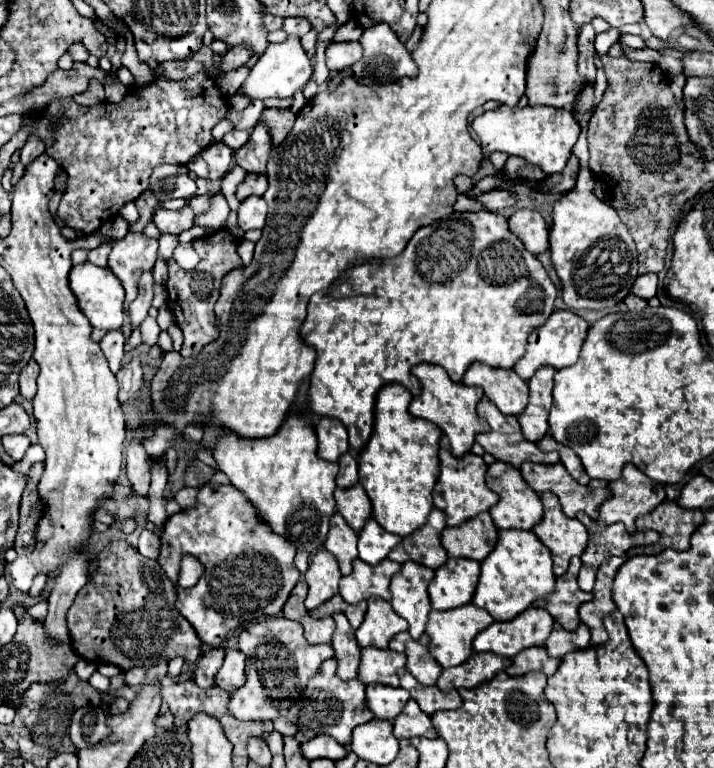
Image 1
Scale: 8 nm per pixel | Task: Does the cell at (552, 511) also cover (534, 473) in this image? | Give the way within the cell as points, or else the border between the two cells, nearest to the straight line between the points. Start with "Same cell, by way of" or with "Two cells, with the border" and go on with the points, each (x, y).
Two cells, with the border (540, 495), (542, 495), (544, 492), (553, 492), (559, 498), (564, 514), (566, 514), (568, 518), (576, 518)

